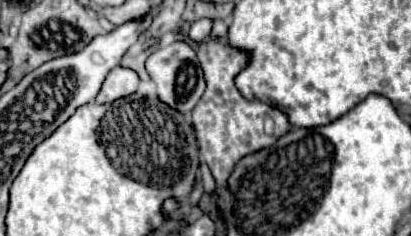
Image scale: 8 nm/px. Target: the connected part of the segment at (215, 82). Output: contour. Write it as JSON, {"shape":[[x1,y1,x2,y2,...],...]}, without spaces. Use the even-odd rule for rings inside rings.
{"shape":[[208,36,198,44,198,60,204,68,206,92,192,110,192,124,196,128,202,160,208,164,218,190,226,190,226,178,230,178,230,170,234,170,234,166,246,154,254,154,266,146,272,146,282,134,288,134,292,130,292,124,280,108,258,100,246,100,242,98,242,94,238,94,234,78,250,62,250,54,246,54,246,50,234,50,234,46,230,46,228,42],[268,118,274,124,272,132,266,132,264,122]]}

